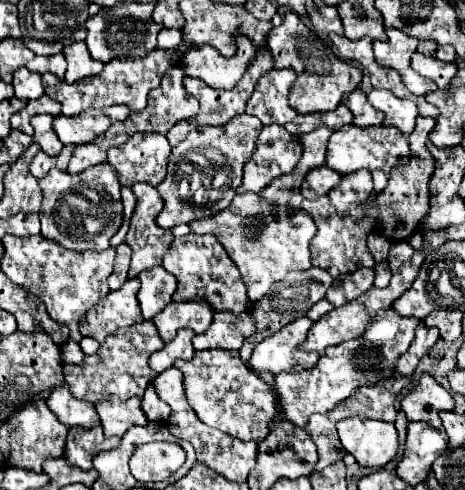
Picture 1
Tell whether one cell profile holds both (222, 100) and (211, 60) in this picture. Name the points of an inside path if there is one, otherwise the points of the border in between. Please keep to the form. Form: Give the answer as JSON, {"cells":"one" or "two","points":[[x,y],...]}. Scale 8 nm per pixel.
{"cells":"two","points":[[186,76],[201,79],[203,83],[206,83],[213,89],[233,89],[252,65],[257,50]]}

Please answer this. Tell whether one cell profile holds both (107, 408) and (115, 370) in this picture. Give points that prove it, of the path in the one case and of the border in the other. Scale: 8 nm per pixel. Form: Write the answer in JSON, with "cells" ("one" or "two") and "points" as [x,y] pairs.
{"cells":"two","points":[[95,404],[97,401],[101,401],[101,399],[112,396],[117,396],[123,401],[136,396],[142,398]]}

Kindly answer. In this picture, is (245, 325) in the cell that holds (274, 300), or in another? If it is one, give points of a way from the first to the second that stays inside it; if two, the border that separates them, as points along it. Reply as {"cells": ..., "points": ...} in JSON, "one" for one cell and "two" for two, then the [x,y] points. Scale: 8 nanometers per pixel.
{"cells":"two","points":[[239,350],[241,350],[244,342],[258,331],[255,318],[250,310]]}

